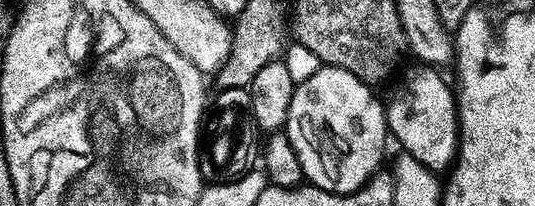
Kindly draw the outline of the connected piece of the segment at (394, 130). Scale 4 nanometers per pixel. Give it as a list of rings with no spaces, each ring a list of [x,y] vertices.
[[[421,63],[416,67],[405,75],[392,102],[387,102],[388,132],[403,152],[418,159],[421,170],[444,175],[455,166],[460,151],[458,97],[439,68]]]

